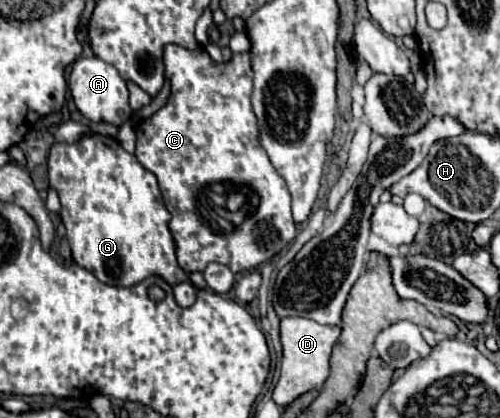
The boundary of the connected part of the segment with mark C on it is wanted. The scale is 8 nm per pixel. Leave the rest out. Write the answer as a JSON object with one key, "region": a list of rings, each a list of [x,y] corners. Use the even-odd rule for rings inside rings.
{"region":[[[170,44],[164,50],[164,64],[166,76],[172,82],[172,94],[164,108],[140,122],[138,128],[142,132],[136,132],[136,158],[146,170],[156,176],[162,190],[164,204],[172,216],[168,228],[176,244],[178,264],[186,274],[204,272],[204,268],[212,262],[226,264],[232,272],[256,268],[292,242],[292,238],[296,236],[296,224],[290,212],[290,192],[286,188],[286,182],[274,170],[268,154],[258,140],[260,132],[250,102],[254,88],[250,54],[234,54],[230,62],[216,64],[204,48],[186,50],[182,46]],[[214,182],[234,184],[232,192],[240,192],[236,190],[236,186],[244,186],[244,204],[238,206],[238,210],[214,204],[214,200],[210,198],[210,186]]]}

